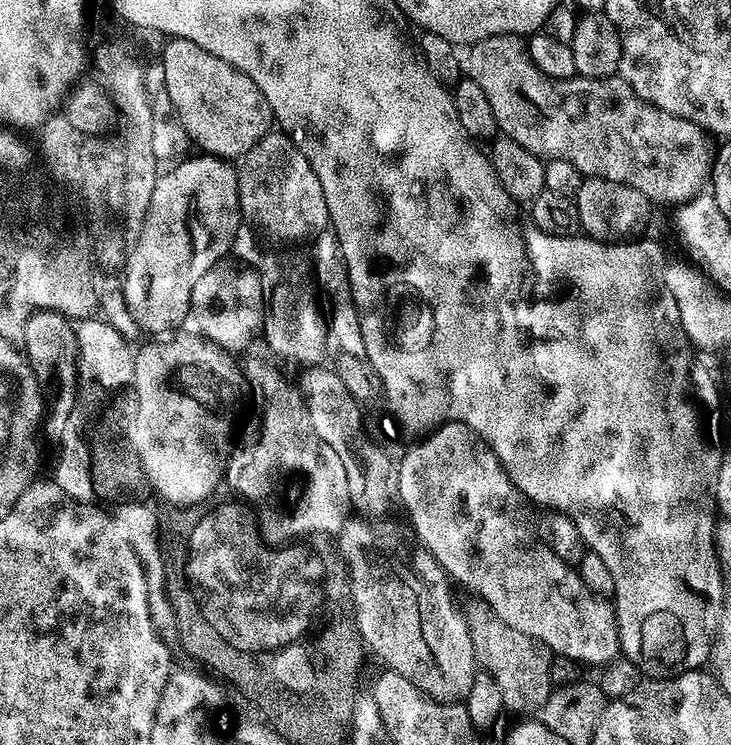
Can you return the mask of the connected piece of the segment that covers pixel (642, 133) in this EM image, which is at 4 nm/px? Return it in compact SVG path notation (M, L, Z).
M491 36L485 40L479 40L477 44L471 45L471 47L467 49L467 52L467 79L478 82L478 86L482 86L482 90L485 92L486 98L489 100L490 106L494 110L497 129L499 129L503 135L510 137L514 142L518 142L518 146L526 146L526 150L530 150L530 154L540 157L540 159L545 162L550 160L571 162L573 166L578 166L578 170L585 178L593 176L594 178L602 178L606 182L622 182L626 186L634 186L634 190L642 190L642 194L646 194L646 198L649 202L656 206L659 206L659 204L679 206L683 202L691 200L693 196L698 196L705 191L706 185L709 183L712 175L712 162L714 159L713 145L708 145L708 140L710 141L709 133L686 118L678 118L666 110L648 104L628 85L628 83L626 83L626 81L624 81L623 76L617 74L607 76L601 80L591 80L585 76L577 75L572 76L568 80L550 78L546 74L542 74L542 70L538 70L538 66L534 66L534 62L528 53L528 45L523 36Z

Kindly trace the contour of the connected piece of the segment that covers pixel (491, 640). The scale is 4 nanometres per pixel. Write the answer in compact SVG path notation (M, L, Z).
M479 607L467 609L465 613L477 665L491 673L498 682L504 707L509 713L532 714L539 711L552 689L549 678L551 653L520 630L506 626L487 607Z

